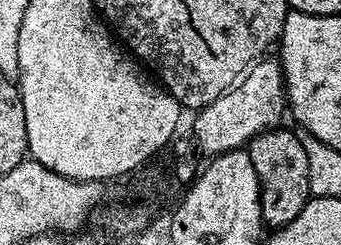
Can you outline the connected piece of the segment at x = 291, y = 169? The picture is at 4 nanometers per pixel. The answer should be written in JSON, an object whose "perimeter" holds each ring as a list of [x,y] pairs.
{"perimeter":[[[282,129],[265,130],[262,134],[256,135],[248,147],[252,156],[252,168],[256,168],[256,176],[262,185],[262,220],[270,228],[292,224],[292,220],[300,216],[304,204],[312,197],[309,190],[308,157],[304,144],[295,131]]]}

